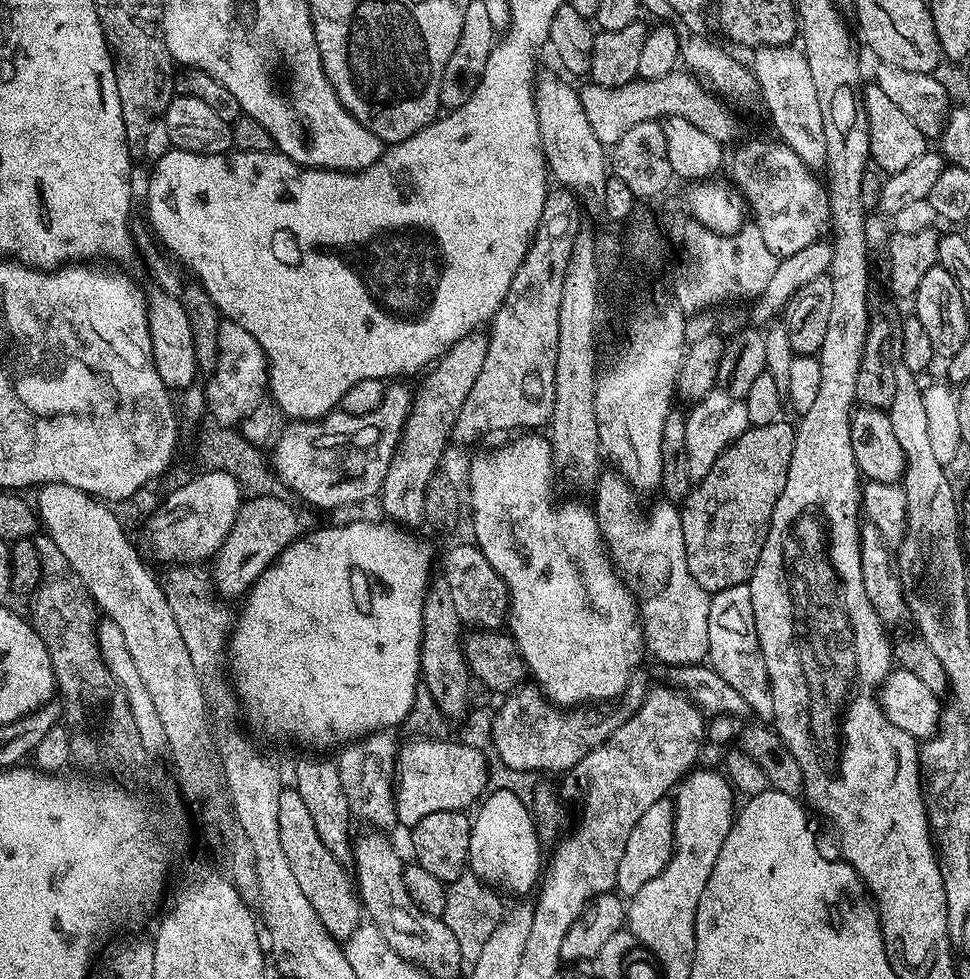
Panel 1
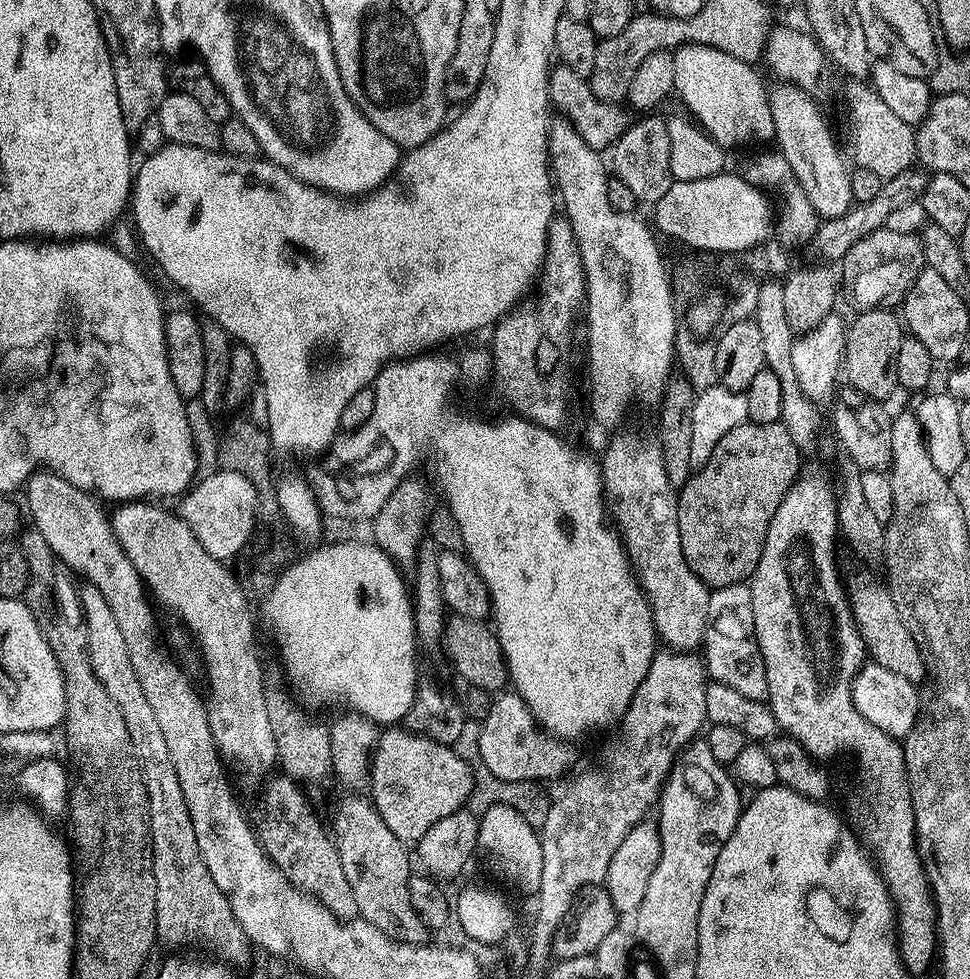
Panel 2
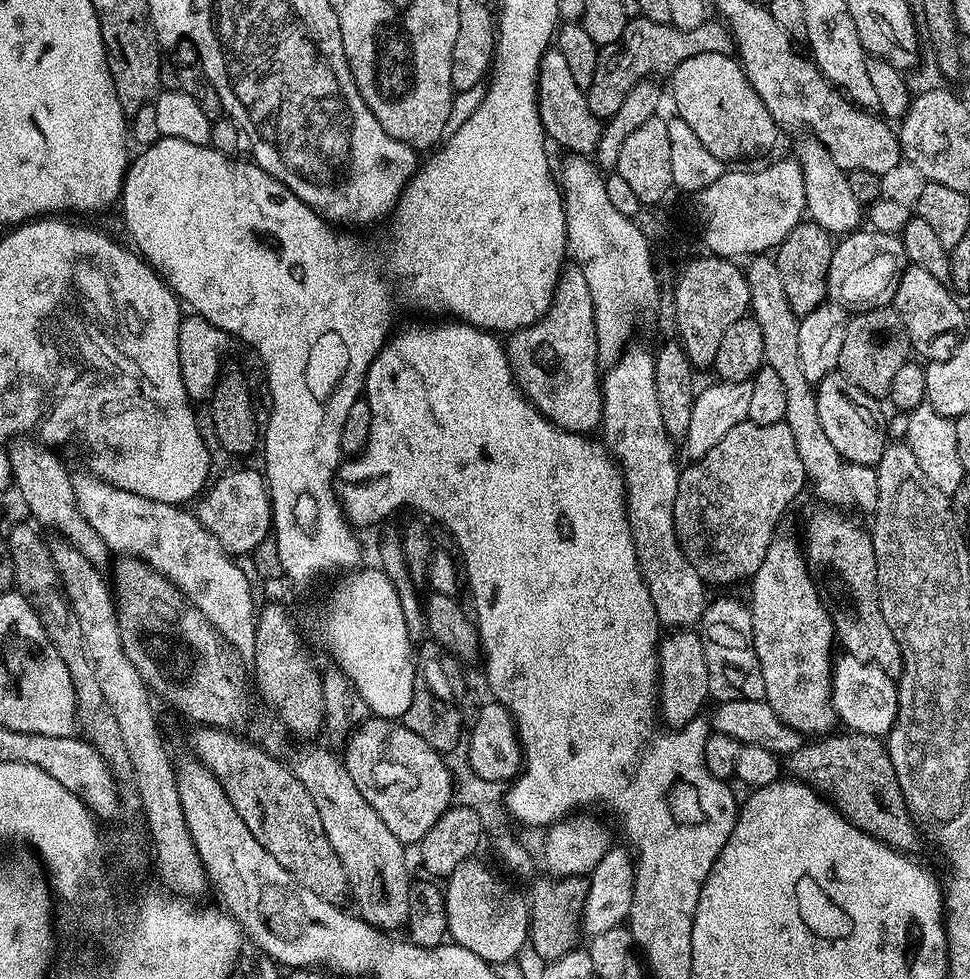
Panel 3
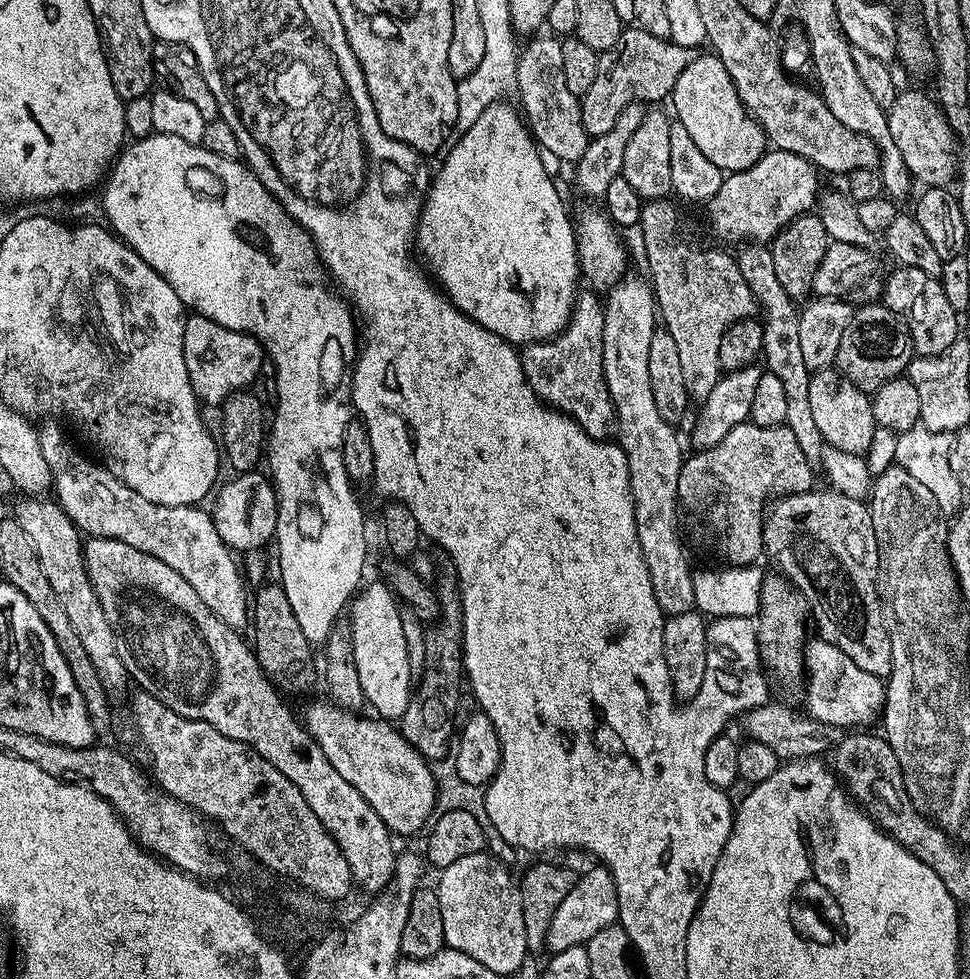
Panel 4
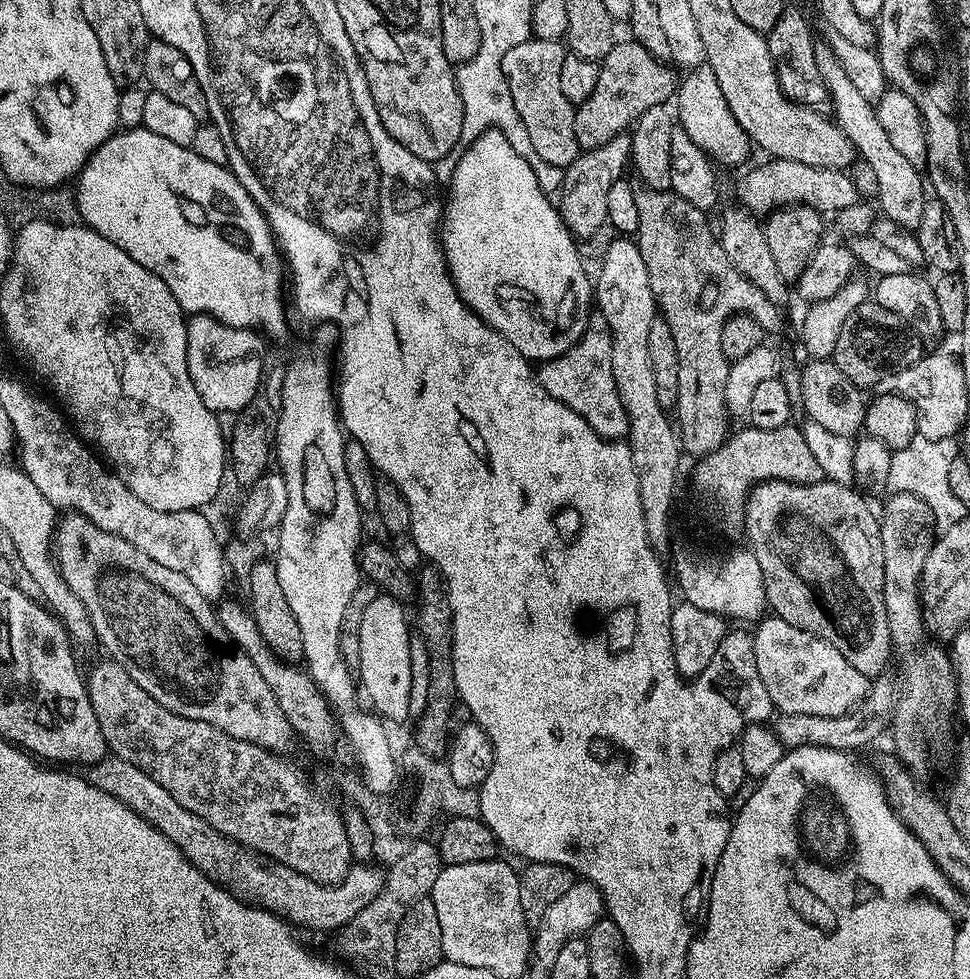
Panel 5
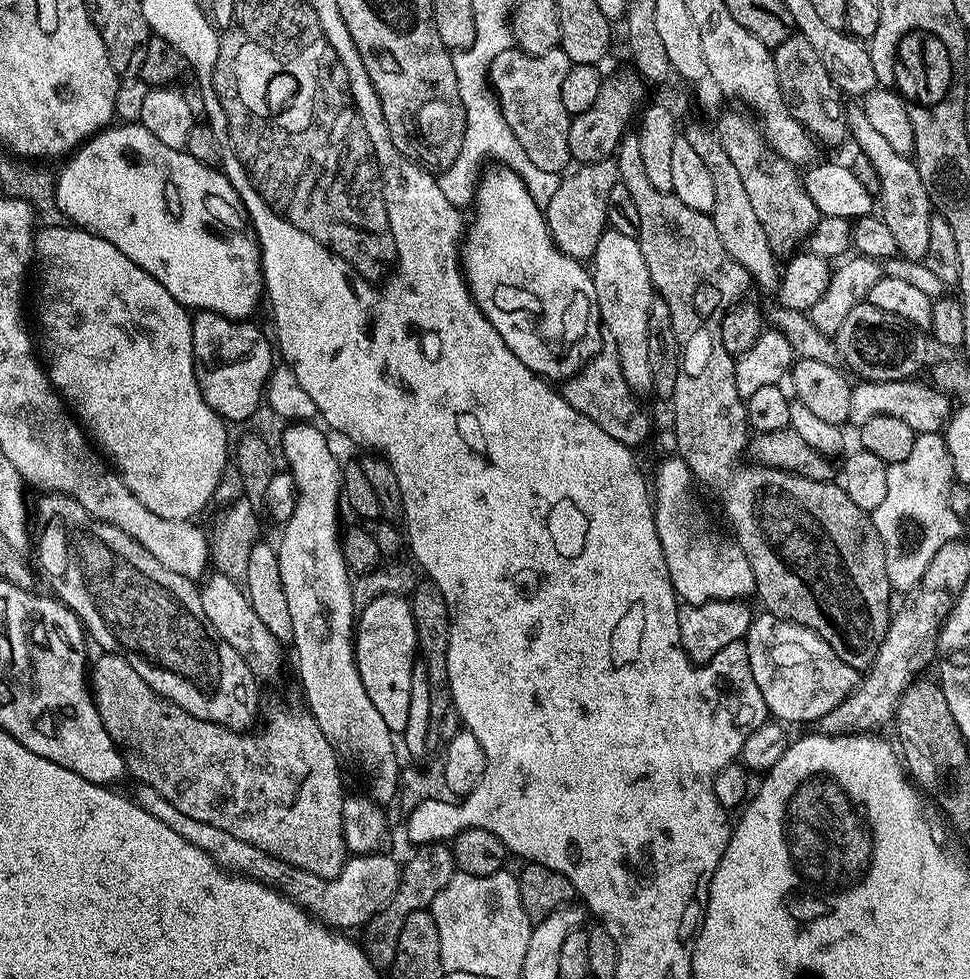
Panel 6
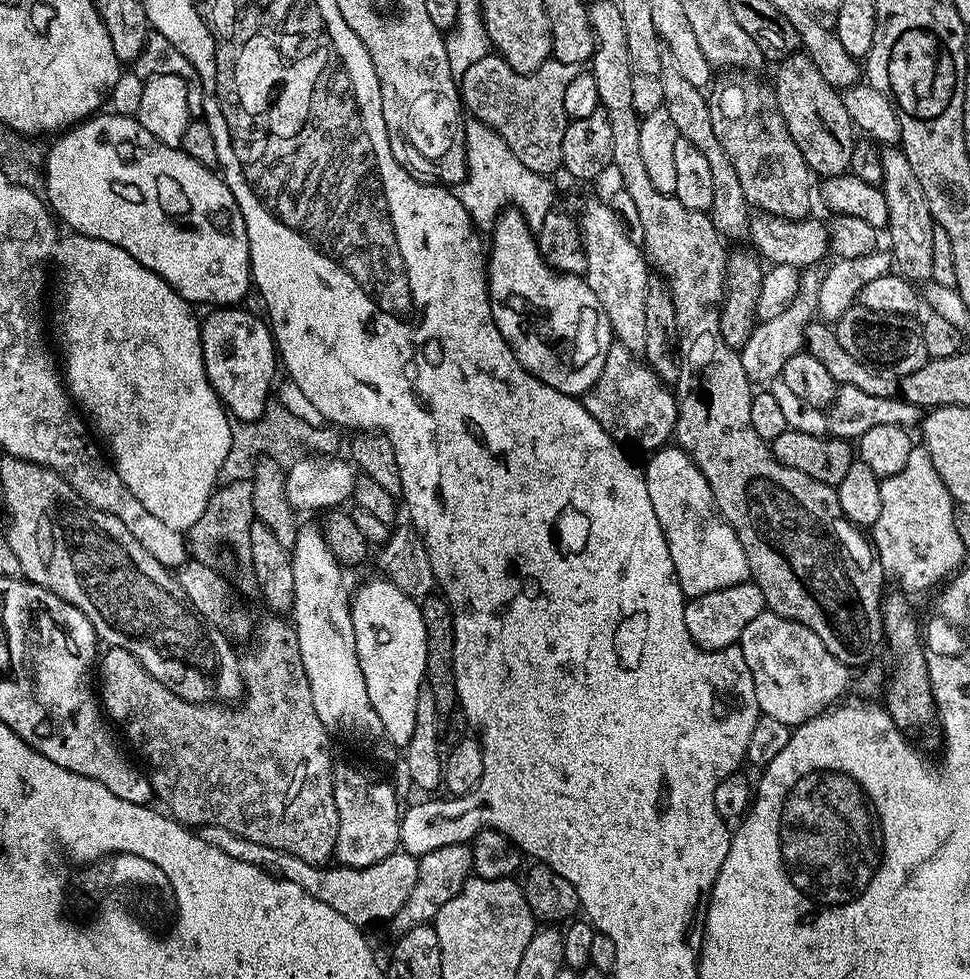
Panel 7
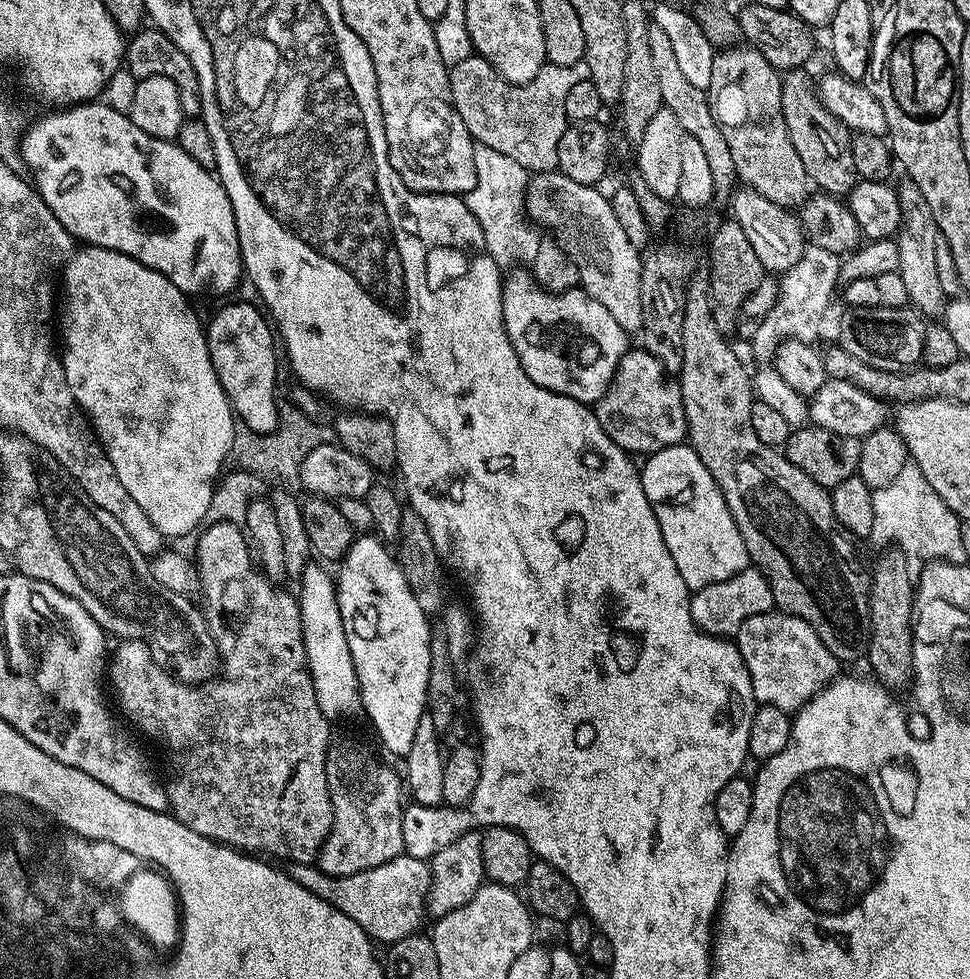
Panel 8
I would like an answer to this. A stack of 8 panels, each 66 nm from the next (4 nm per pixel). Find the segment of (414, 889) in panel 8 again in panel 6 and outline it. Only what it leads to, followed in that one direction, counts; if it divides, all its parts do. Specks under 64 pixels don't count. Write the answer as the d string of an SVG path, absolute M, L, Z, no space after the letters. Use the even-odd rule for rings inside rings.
M143 786L137 787L137 789L137 792L134 793L136 803L150 814L154 814L154 818L166 822L166 826L170 826L170 830L174 830L174 834L182 834L182 838L186 838L186 842L190 842L194 846L198 846L198 850L210 854L214 858L214 862L221 868L233 874L248 876L251 880L257 880L258 883L265 884L268 888L275 888L277 892L289 896L299 908L306 909L321 924L326 924L329 928L337 930L363 929L368 921L376 917L390 902L390 898L400 885L402 868L399 863L396 865L396 860L392 856L356 854L345 859L342 870L333 880L318 878L318 874L310 874L298 866L290 866L286 862L282 862L282 858L274 858L266 850L258 850L258 846L250 846L250 842L242 842L242 838L234 838L234 834L226 834L226 830L218 830L218 826L210 826L210 822L198 822L198 818L190 818L187 814L182 814L182 810L174 810L174 806L170 806L170 802L166 802L166 798L162 798L162 794L158 794L158 790Z

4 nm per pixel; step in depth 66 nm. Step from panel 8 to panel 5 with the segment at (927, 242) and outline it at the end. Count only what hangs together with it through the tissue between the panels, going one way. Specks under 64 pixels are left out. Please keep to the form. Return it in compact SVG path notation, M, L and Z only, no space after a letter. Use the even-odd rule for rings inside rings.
M820 42L816 45L817 64L822 81L828 90L828 99L831 115L836 124L850 138L850 142L856 148L857 157L871 165L878 178L879 191L876 200L878 208L887 219L893 220L900 228L914 230L919 226L922 218L922 210L926 203L926 180L921 169L915 168L896 147L890 143L882 122L878 122L878 114L873 101L866 98L866 94L858 94L854 82L846 76L846 70L838 62L838 58L832 53L827 43Z

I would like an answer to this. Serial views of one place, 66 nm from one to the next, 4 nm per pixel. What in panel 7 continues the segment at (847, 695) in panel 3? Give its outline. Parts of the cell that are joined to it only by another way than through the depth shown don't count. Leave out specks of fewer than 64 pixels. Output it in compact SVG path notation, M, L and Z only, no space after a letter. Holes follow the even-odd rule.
M766 610L745 626L738 646L746 666L750 666L761 713L783 724L805 724L810 717L833 707L848 688L849 665L834 658L814 630L773 612Z

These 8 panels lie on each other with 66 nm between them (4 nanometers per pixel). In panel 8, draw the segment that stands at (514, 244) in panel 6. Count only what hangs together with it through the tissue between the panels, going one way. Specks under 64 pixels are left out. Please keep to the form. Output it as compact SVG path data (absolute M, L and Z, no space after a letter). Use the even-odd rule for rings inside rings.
M520 270L509 271L503 281L502 314L506 334L518 354L518 362L522 362L522 370L526 370L529 378L546 390L574 398L589 406L595 405L602 394L606 394L620 359L630 350L629 333L624 332L618 322L614 322L614 314L610 314L602 302L590 298L582 290L548 292L536 283L531 271L516 271Z

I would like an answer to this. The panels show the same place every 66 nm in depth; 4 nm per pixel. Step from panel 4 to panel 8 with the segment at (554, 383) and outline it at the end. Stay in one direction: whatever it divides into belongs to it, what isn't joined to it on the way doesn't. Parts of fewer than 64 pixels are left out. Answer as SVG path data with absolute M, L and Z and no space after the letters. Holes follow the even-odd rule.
M633 347L622 359L606 394L596 401L594 411L602 430L629 454L651 454L664 447L685 443L688 419L683 409L679 383L643 347Z

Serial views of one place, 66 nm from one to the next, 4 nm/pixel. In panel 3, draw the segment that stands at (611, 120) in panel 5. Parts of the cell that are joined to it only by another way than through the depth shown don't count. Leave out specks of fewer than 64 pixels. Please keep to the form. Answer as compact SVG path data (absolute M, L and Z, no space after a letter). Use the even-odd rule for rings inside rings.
M643 18L629 19L618 42L603 45L598 51L598 66L594 66L594 82L586 90L588 105L595 116L607 118L622 106L626 94L640 80L655 77L655 72L671 74L686 58L696 54L729 54L733 51L732 33L723 23L705 22L694 30L683 32L672 24L650 22Z

